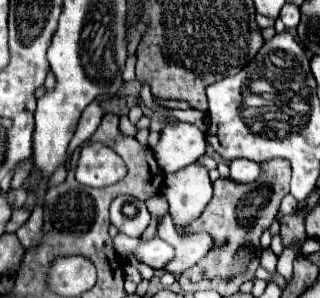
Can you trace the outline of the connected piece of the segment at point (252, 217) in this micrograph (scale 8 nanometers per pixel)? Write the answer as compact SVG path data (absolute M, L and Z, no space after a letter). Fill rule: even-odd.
M272 158L268 162L262 162L260 166L262 174L250 184L238 184L230 178L218 178L216 182L212 182L214 196L210 204L184 230L186 232L206 230L218 248L228 246L228 242L236 242L236 246L244 246L248 254L260 256L258 254L260 236L264 230L270 228L270 224L278 214L282 198L290 192L290 162L284 158Z

